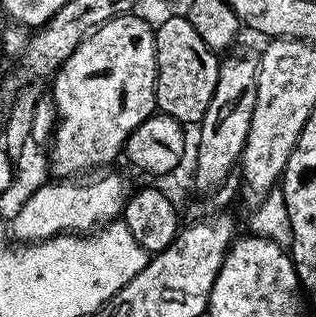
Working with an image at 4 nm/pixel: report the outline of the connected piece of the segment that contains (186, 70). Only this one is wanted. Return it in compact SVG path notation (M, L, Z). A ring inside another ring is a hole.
M174 16L155 30L157 39L157 110L171 116L182 124L200 123L207 112L207 104L211 104L211 96L215 96L215 84L219 80L219 58L212 48L203 42L199 33L185 16Z

